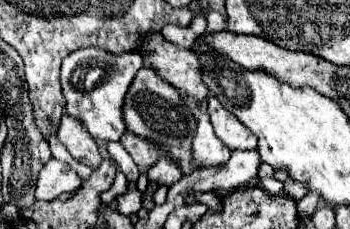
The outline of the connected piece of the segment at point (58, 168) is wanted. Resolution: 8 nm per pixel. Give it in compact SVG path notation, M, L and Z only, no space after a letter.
M49 159L45 167L39 171L35 199L39 201L55 201L63 193L71 193L81 187L81 179L75 171L71 171L63 161Z

